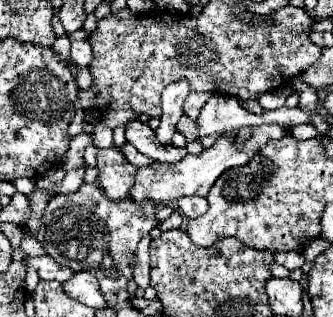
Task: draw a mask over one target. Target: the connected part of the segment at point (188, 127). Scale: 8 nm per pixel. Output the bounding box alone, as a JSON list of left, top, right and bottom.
[177,116,199,142]

